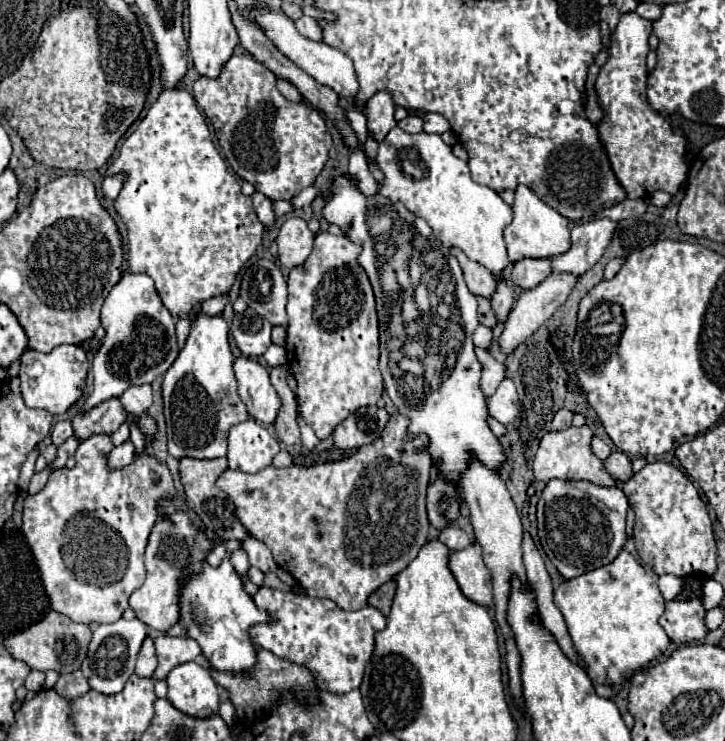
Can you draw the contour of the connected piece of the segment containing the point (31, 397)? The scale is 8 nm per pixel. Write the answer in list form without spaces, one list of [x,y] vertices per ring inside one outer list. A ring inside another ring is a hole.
[[[58,346],[48,354],[28,350],[26,354],[22,354],[22,366],[20,366],[20,380],[22,380],[20,388],[26,406],[42,408],[56,416],[68,412],[84,392],[88,366],[90,364],[86,360],[86,352],[80,346]]]

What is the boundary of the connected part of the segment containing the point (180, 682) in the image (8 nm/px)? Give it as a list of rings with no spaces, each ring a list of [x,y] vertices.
[[[198,662],[176,666],[168,678],[168,700],[180,712],[194,718],[210,718],[218,714],[218,686],[208,668]]]

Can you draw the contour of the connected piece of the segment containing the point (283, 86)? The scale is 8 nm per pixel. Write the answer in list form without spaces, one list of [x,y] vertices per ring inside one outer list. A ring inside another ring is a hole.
[[[278,78],[278,80],[276,80],[276,86],[278,86],[278,90],[280,90],[288,100],[294,100],[294,102],[300,102],[300,100],[302,100],[300,92],[298,92],[298,90],[288,82],[288,80]]]

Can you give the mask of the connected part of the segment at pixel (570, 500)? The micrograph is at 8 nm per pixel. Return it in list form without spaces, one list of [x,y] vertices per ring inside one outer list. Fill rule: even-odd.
[[[550,480],[538,500],[538,536],[544,552],[564,578],[610,564],[624,548],[628,498],[618,486],[598,486],[588,480]]]

